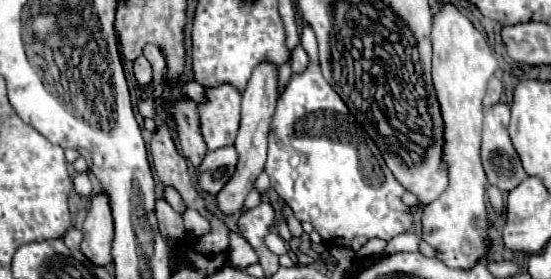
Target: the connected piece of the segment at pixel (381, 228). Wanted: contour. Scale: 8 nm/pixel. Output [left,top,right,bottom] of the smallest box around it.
[264,26,412,252]

